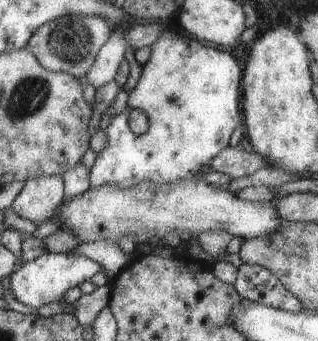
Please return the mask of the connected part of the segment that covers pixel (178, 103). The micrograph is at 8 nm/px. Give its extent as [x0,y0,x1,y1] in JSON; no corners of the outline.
[89,30,241,189]

